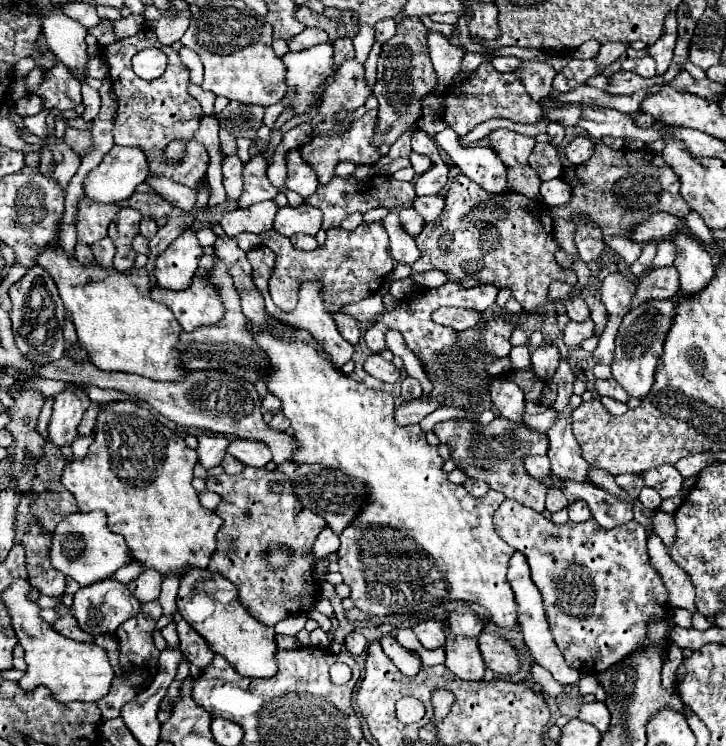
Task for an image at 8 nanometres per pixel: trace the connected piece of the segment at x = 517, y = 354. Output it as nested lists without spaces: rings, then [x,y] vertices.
[[[526,345],[514,347],[510,351],[510,359],[512,359],[512,371],[520,369],[520,367],[526,367],[526,365],[530,365],[530,349]]]

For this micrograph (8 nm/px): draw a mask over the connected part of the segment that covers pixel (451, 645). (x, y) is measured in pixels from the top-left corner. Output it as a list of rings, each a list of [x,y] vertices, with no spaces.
[[[446,635],[446,667],[458,679],[482,681],[484,679],[484,661],[478,651],[478,641],[468,637]]]

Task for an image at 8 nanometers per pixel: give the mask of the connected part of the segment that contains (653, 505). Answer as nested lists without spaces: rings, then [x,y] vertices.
[[[644,487],[644,489],[640,491],[640,497],[638,497],[638,499],[640,499],[642,505],[644,505],[646,509],[650,509],[650,511],[656,511],[656,509],[660,507],[660,503],[662,503],[660,495],[658,495],[656,489],[652,489],[652,487]]]

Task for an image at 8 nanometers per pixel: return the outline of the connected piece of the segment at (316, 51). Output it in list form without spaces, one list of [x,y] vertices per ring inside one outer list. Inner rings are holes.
[[[322,43],[316,47],[310,47],[308,51],[298,53],[286,53],[282,57],[282,63],[286,65],[286,79],[290,87],[298,89],[298,95],[292,101],[292,107],[296,113],[304,113],[310,109],[312,101],[320,99],[320,95],[312,95],[316,87],[332,73],[332,45]]]

